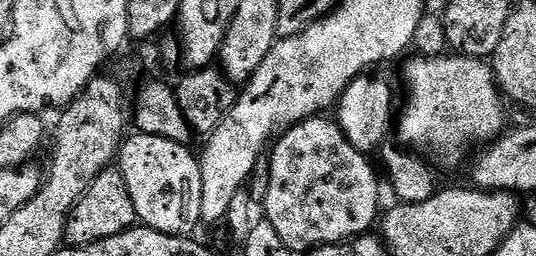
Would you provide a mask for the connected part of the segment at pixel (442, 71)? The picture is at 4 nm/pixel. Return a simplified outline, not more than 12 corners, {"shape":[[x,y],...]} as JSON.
{"shape":[[413,57],[395,135],[453,167],[506,130],[488,62]]}

